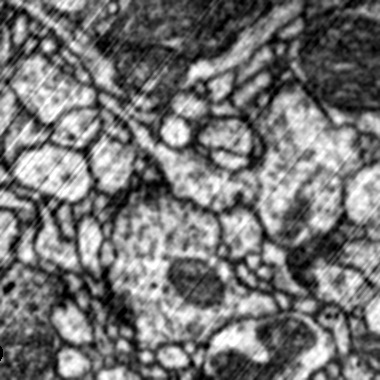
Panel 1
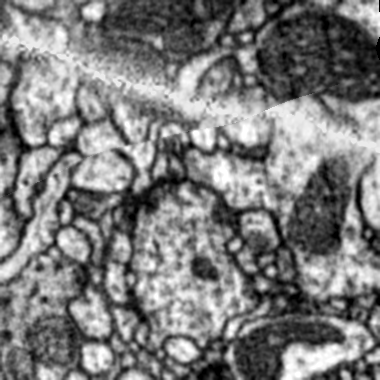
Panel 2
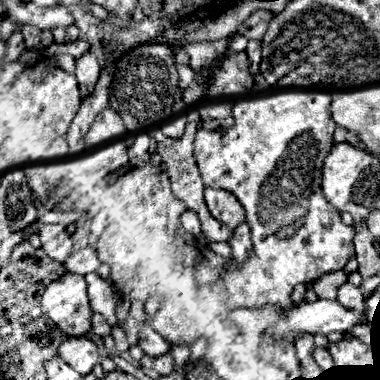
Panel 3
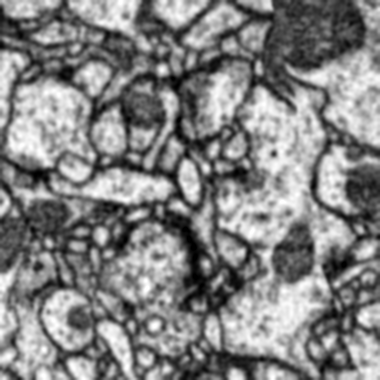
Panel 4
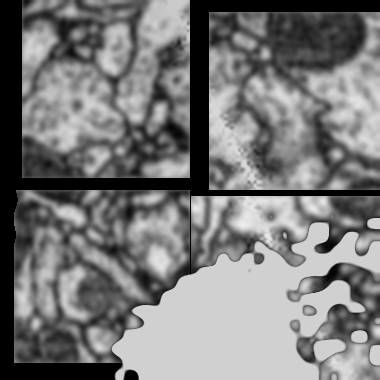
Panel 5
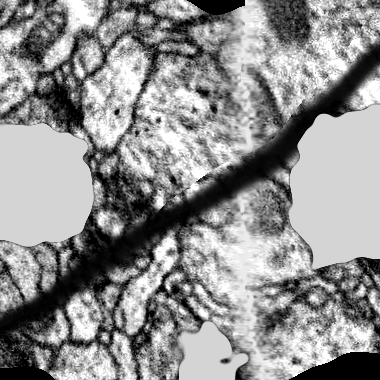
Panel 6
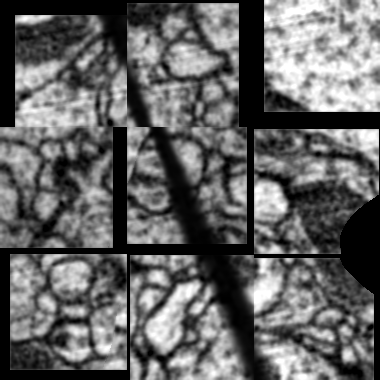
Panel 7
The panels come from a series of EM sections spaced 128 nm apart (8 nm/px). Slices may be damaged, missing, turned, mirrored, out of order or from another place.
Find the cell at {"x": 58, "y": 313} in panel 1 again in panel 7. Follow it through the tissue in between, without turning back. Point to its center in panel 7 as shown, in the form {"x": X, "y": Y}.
{"x": 70, "y": 279}

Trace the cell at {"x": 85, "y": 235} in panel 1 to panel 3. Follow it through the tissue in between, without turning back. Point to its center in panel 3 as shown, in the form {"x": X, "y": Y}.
{"x": 104, "y": 298}

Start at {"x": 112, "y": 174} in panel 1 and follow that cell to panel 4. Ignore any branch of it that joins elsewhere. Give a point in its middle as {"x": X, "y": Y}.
{"x": 109, "y": 127}

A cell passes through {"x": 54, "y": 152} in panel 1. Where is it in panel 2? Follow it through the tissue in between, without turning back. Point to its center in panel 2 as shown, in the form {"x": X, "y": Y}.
{"x": 104, "y": 170}

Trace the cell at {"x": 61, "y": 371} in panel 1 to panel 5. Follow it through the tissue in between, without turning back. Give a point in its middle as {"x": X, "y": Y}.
{"x": 104, "y": 342}

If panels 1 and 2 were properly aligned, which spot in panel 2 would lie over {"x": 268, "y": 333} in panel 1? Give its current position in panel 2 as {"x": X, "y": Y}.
{"x": 290, "y": 331}

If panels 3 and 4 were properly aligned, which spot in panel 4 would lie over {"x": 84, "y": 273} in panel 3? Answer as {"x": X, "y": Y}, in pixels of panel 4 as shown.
{"x": 86, "y": 294}

